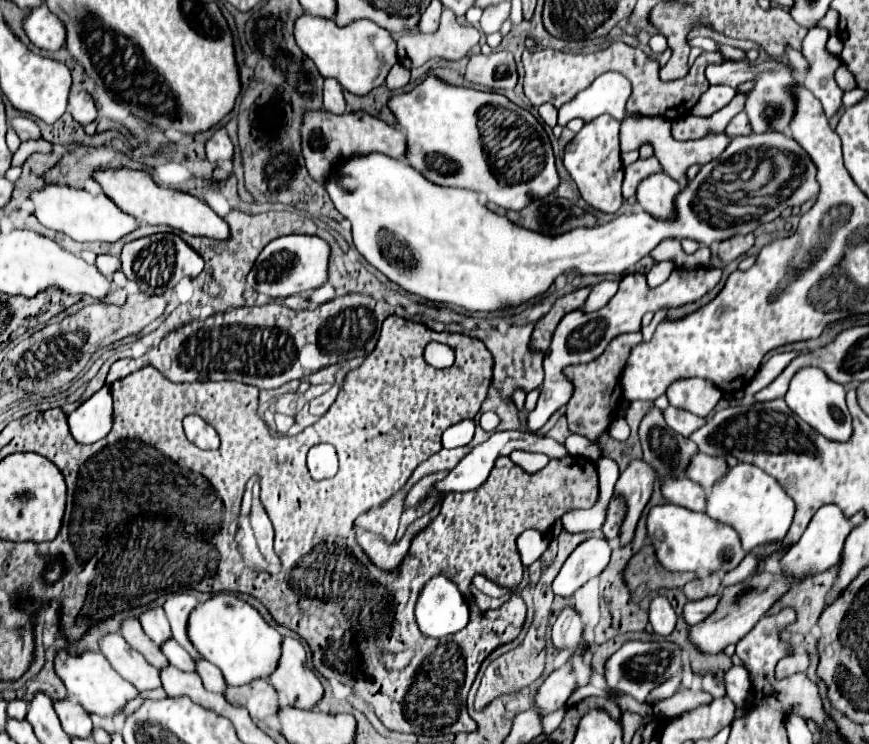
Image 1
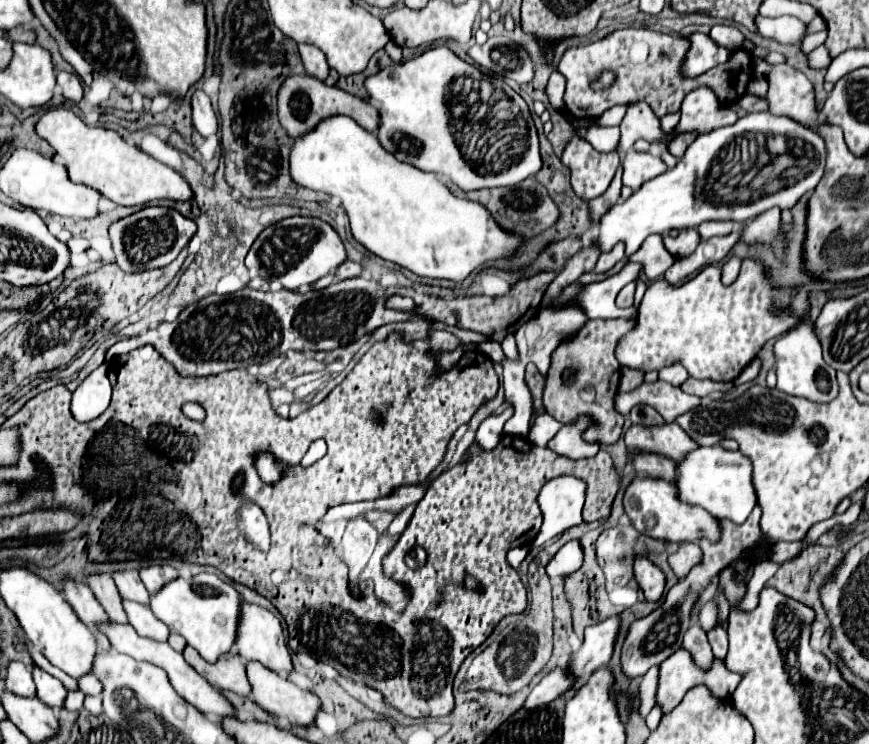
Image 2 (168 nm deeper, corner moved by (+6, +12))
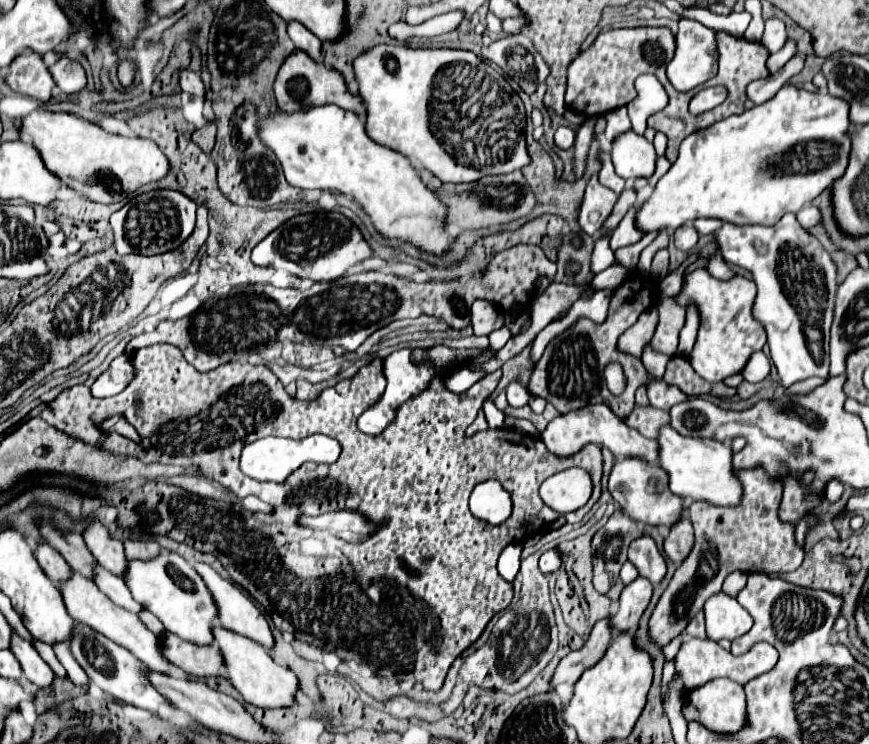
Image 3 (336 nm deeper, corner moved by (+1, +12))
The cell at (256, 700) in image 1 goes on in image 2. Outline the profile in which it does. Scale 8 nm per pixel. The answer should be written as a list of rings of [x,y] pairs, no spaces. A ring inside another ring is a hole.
[[[190,646],[184,650],[184,658],[188,658],[188,664],[204,676],[212,686],[230,690],[242,698],[248,698],[252,692],[252,686],[246,676],[246,660],[242,660],[238,654],[226,654],[220,656],[216,664],[208,664],[196,650]]]

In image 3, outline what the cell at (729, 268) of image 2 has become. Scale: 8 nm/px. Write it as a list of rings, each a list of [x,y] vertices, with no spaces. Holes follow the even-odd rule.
[[[711,256],[707,260],[707,272],[719,280],[729,280],[733,278],[733,270],[727,266],[727,262],[721,256]]]

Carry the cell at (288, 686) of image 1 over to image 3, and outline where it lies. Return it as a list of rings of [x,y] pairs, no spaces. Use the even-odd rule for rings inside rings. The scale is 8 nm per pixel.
[[[197,562],[193,564],[193,568],[197,570],[197,574],[203,578],[209,594],[213,596],[213,602],[217,606],[217,616],[219,616],[219,622],[223,628],[229,628],[241,636],[249,636],[251,640],[257,640],[261,646],[265,648],[273,648],[273,634],[271,634],[271,628],[269,628],[269,622],[267,618],[263,616],[263,612],[251,602],[251,598],[241,592],[233,582],[221,578],[209,564],[203,564],[203,562]]]

